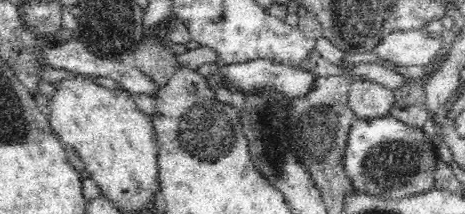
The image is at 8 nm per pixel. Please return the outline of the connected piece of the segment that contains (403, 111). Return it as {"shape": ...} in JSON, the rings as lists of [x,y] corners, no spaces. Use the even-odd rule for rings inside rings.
{"shape":[[[445,50],[441,51],[436,57],[436,64],[431,74],[421,79],[413,79],[414,82],[399,86],[394,91],[395,98],[393,106],[388,115],[402,121],[405,126],[409,125],[412,128],[423,128],[426,121],[429,120],[426,112],[426,91],[424,83],[433,75],[433,73],[441,69],[443,61],[445,61]]]}

